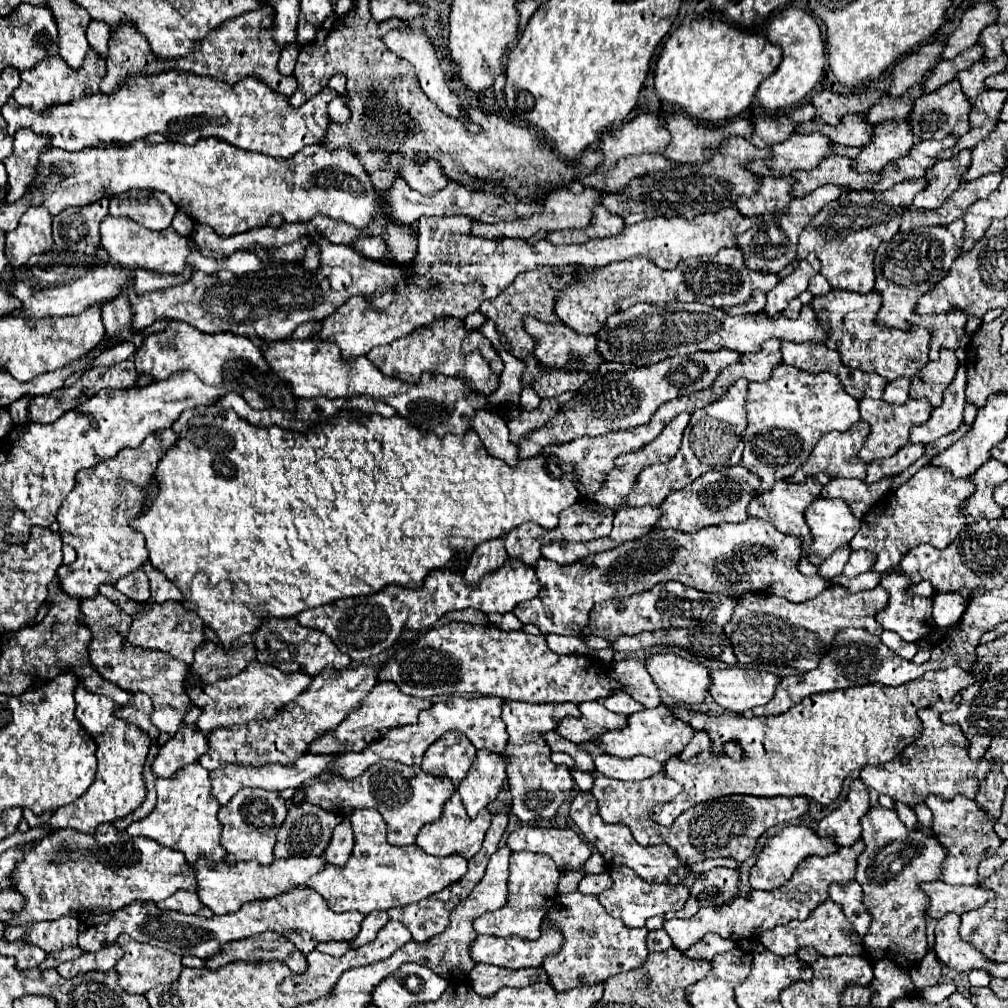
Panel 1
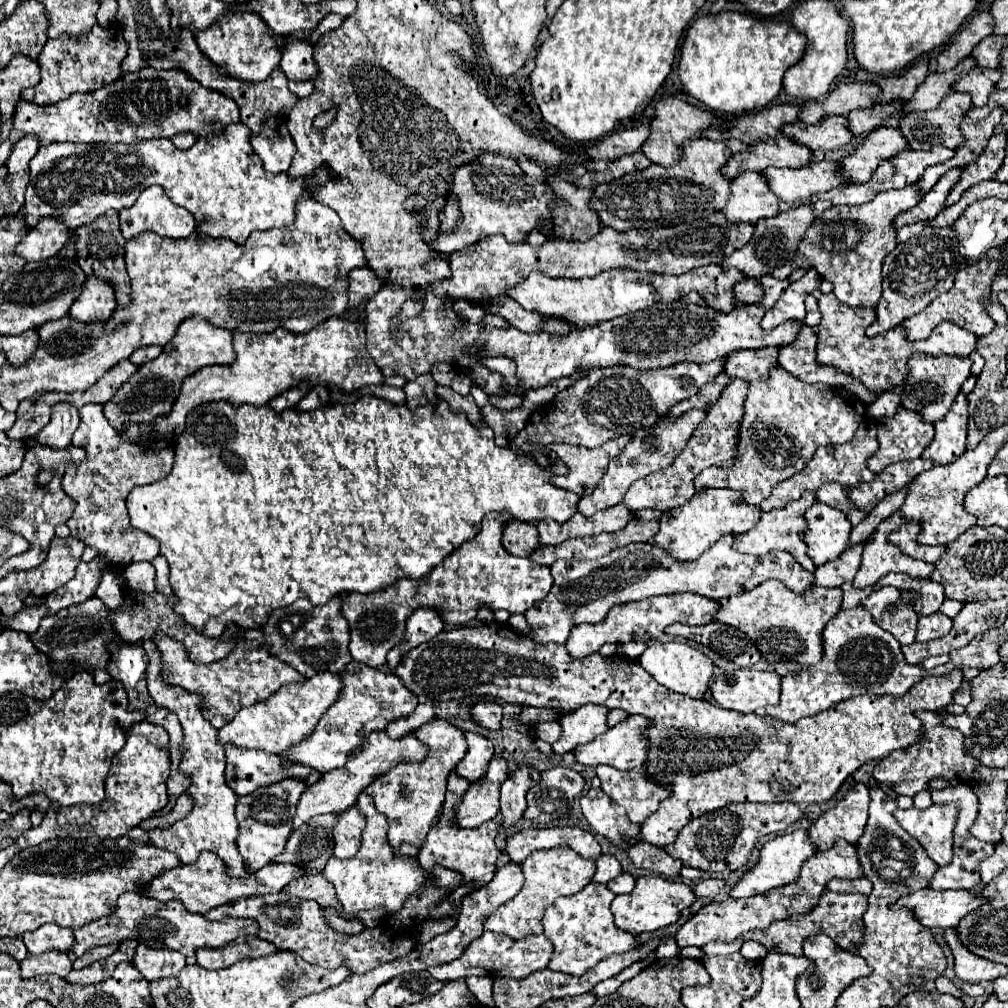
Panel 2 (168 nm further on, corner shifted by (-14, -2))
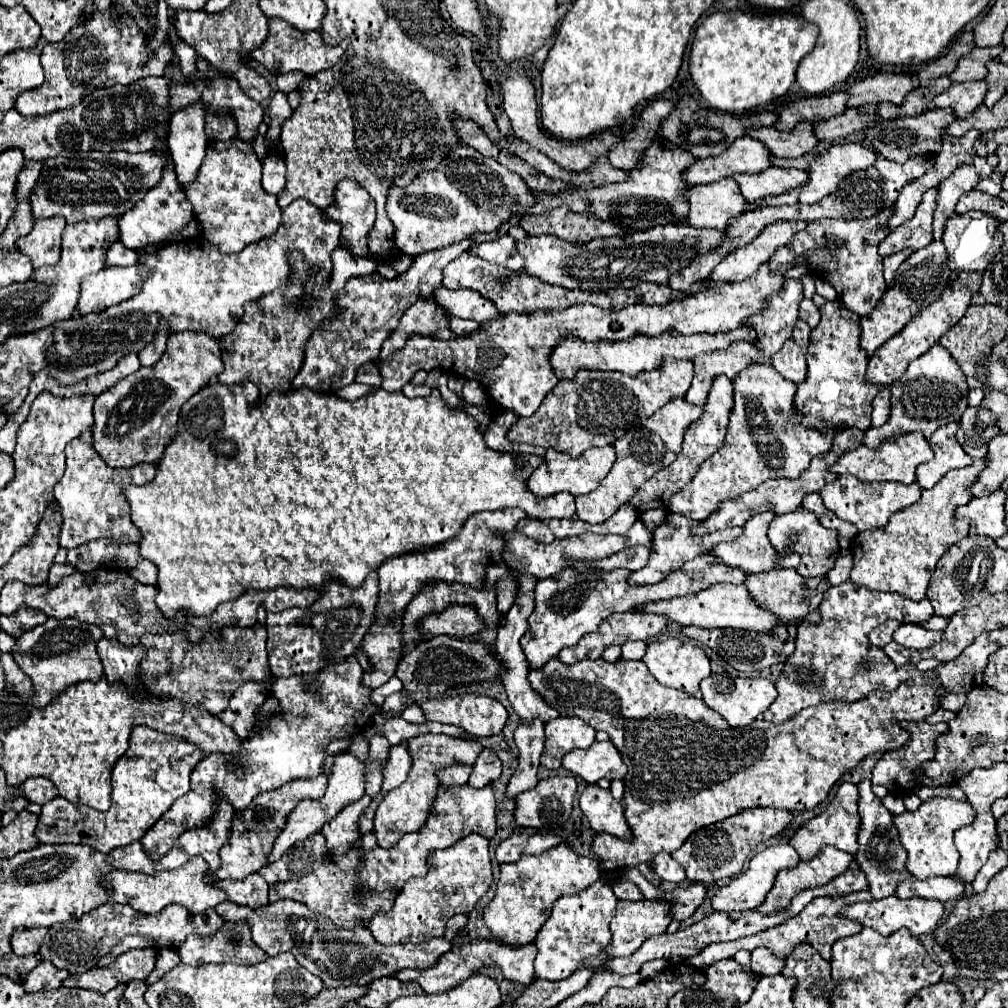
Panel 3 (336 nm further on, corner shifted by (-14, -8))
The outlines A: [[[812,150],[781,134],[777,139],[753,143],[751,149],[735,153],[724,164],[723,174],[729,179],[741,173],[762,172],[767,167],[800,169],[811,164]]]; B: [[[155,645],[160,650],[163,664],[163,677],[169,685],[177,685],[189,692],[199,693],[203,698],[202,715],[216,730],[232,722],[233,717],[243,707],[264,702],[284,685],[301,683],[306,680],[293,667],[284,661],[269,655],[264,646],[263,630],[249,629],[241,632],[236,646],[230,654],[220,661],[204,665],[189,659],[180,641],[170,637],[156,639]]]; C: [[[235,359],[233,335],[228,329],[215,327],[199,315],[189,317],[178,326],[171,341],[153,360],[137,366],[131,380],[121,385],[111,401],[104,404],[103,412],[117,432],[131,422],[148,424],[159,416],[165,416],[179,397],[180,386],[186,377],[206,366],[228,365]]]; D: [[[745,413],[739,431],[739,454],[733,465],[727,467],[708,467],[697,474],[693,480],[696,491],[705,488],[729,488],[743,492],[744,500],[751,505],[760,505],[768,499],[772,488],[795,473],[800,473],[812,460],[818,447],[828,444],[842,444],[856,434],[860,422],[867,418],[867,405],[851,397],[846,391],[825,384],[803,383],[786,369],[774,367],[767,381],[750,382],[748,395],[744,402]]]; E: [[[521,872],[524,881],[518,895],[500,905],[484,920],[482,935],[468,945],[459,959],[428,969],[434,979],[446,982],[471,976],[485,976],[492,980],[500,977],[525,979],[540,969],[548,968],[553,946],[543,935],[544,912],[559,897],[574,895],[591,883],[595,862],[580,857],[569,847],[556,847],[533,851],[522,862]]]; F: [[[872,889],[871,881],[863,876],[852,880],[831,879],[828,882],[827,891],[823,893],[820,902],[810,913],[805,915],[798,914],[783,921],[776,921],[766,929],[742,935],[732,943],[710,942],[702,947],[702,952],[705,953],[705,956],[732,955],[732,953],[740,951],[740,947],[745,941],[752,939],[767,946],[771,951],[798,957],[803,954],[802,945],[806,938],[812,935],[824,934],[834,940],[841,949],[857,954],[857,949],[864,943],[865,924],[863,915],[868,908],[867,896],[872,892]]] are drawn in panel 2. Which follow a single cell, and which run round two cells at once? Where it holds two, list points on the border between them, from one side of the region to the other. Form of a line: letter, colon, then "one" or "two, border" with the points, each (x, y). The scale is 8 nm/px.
A: one
B: one
C: one
D: one
E: two, border (483, 930), (500, 932), (517, 939), (530, 934), (542, 934)
F: two, border (827, 890), (860, 892), (866, 896)

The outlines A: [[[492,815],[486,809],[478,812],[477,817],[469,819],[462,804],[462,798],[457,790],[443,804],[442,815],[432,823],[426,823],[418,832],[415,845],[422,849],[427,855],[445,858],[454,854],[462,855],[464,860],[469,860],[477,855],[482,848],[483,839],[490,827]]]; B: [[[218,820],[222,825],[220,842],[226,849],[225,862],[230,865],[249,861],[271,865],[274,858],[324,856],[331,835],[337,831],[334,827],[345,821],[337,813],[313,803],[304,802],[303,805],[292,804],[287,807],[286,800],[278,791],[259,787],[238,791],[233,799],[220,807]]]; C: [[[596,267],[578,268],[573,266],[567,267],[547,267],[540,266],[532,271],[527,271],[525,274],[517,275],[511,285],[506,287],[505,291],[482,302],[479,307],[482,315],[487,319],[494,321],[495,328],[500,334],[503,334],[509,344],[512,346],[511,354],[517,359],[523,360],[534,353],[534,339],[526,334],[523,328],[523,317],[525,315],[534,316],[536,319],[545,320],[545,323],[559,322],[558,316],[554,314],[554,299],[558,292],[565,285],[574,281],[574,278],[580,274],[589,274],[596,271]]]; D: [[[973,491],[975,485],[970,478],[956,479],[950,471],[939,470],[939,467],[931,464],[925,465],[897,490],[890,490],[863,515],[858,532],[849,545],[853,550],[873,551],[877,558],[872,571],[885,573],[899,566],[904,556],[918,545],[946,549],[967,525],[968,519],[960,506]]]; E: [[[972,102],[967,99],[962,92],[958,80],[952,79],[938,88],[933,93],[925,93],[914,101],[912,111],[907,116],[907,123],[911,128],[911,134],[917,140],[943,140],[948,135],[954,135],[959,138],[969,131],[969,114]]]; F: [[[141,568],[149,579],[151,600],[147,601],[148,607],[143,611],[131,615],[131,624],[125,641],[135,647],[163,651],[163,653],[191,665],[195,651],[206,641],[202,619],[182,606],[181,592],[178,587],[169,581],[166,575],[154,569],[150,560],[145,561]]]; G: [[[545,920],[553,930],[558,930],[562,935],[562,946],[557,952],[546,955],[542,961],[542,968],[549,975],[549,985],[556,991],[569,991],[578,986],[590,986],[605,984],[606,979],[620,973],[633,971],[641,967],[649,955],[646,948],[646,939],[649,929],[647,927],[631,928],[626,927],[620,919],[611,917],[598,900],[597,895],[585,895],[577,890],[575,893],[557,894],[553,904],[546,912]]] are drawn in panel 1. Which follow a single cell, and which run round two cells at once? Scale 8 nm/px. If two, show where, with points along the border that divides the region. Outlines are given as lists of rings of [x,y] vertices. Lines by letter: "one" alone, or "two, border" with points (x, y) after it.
A: one
B: two, border (288, 807), (285, 818), (275, 834), (273, 847), (273, 855), (275, 857)
C: one
D: one
E: one
F: two, border (150, 600), (162, 602), (171, 599), (180, 602)
G: one

